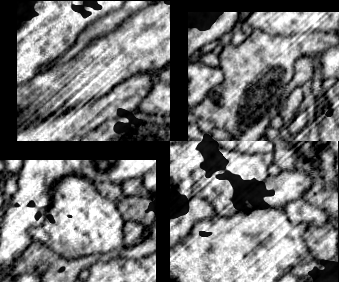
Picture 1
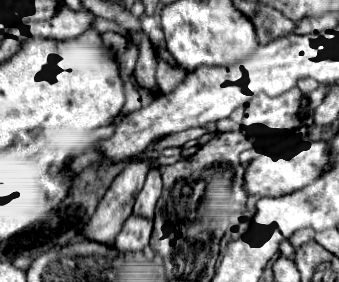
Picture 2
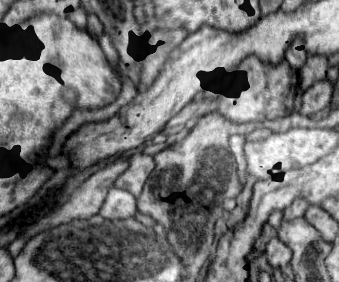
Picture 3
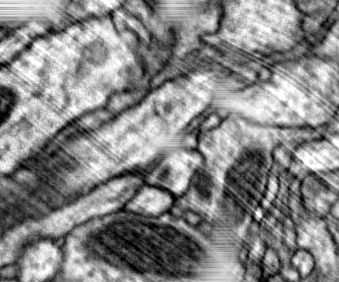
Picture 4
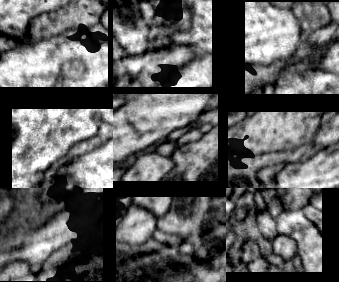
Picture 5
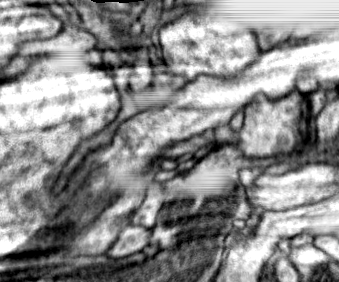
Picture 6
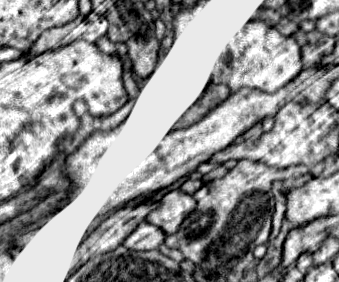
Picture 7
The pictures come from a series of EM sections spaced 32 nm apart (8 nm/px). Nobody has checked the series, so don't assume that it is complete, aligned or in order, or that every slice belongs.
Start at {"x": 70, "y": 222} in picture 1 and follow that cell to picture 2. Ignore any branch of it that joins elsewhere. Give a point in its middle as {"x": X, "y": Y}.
{"x": 192, "y": 31}

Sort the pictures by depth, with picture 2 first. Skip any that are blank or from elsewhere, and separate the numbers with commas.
2, 6, 3, 7, 5, 4, 1

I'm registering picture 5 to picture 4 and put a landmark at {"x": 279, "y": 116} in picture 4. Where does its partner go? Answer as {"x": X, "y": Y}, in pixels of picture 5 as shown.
{"x": 260, "y": 144}

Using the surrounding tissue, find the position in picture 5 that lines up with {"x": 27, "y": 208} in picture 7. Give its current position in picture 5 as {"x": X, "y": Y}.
{"x": 24, "y": 198}

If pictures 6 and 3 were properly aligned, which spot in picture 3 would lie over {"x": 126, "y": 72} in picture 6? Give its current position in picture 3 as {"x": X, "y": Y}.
{"x": 112, "y": 38}

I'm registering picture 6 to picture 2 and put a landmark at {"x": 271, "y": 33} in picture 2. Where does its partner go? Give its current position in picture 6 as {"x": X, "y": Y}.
{"x": 271, "y": 38}

